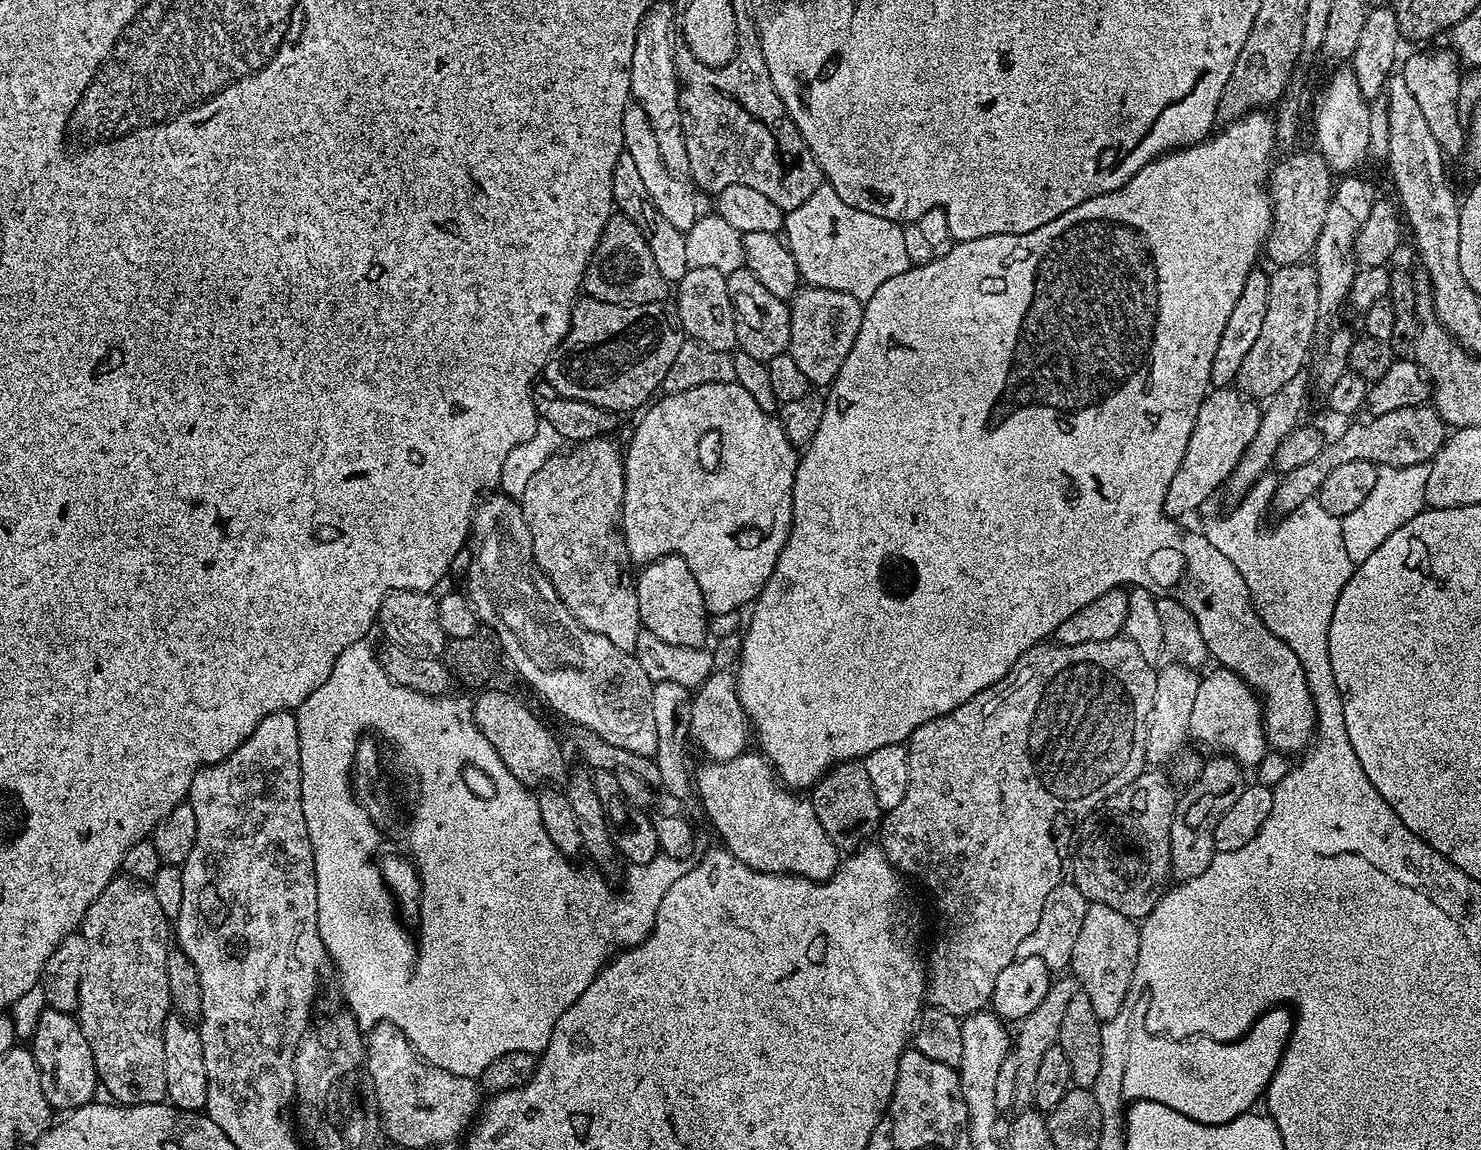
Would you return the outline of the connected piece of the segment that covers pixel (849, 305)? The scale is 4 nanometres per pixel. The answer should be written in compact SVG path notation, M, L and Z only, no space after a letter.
M804 286L792 297L788 313L790 314L788 355L794 358L802 374L806 374L809 385L816 387L817 384L821 390L827 389L834 382L842 362L846 362L846 354L850 354L850 346L854 346L854 338L858 338L858 326L862 326L862 314L864 313L863 303L850 294L842 294L842 290Z

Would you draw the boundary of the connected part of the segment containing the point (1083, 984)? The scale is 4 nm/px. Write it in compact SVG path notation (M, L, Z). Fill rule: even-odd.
M1089 903L1082 930L1078 930L1078 940L1074 942L1070 972L1102 1022L1123 1013L1124 999L1134 987L1139 934L1137 921L1126 918L1126 914L1118 914L1118 910L1110 910L1105 904Z

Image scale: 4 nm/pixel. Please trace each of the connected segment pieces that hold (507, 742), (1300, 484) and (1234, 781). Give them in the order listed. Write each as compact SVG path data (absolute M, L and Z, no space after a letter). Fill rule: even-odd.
M491 688L484 690L489 690L489 692L475 697L472 716L476 719L478 730L486 738L486 742L490 742L490 746L494 746L498 758L502 758L502 762L506 762L506 770L510 770L510 774L514 774L514 778L518 778L518 782L522 782L533 790L539 789L549 782L556 782L560 775L561 779L565 775L566 767L564 768L564 752L560 749L555 734L518 697L511 696L510 693L503 692L500 688Z
M1427 403L1420 404L1417 408L1403 408L1402 410L1390 410L1390 414L1382 414L1381 416L1372 416L1371 418L1367 418L1368 420L1360 420L1357 419L1355 422L1357 424L1352 424L1349 426L1345 432L1340 432L1336 437L1329 439L1327 443L1324 445L1324 449L1320 451L1318 454L1318 458L1314 458L1311 462L1305 462L1302 466L1298 466L1298 470L1290 470L1289 472L1283 473L1279 477L1276 493L1272 496L1272 504L1275 507L1280 507L1284 509L1280 510L1291 510L1297 508L1302 504L1302 502L1306 502L1307 500L1313 499L1319 493L1320 487L1322 486L1322 482L1326 482L1326 474L1330 474L1334 471L1338 466L1343 466L1345 462L1358 462L1359 460L1365 460L1366 462L1370 462L1371 464L1375 464L1377 466L1388 465L1390 467L1406 467L1406 466L1414 466L1415 464L1427 464L1433 460L1434 457L1440 452L1440 447L1443 446L1444 441L1446 439L1446 425L1442 417L1436 413L1435 407L1429 406Z
M1227 754L1213 755L1213 760L1200 772L1200 777L1192 784L1188 793L1181 795L1176 802L1176 809L1170 822L1170 862L1172 863L1171 879L1183 882L1202 874L1206 866L1217 854L1214 846L1214 829L1222 814L1238 802L1242 790L1246 787L1245 769L1239 762Z

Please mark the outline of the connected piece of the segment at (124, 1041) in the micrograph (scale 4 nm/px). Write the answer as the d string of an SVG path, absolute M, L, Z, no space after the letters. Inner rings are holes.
M118 874L108 883L106 890L102 890L102 894L98 894L98 898L94 898L94 902L90 902L90 910L86 910L84 915L82 934L86 938L88 947L88 966L84 970L84 977L80 983L80 1005L76 1008L74 1015L80 1022L82 1034L86 1034L86 1042L90 1042L90 1050L94 1054L96 1063L96 1079L102 1085L103 1091L105 1088L112 1095L109 1097L121 1106L163 1104L166 1100L166 1054L164 1053L162 1030L164 1023L168 1021L169 1015L173 1011L170 981L166 979L166 962L170 951L170 921L166 918L166 914L162 914L162 906L158 906L158 898L154 898L151 887L133 880L131 876Z

